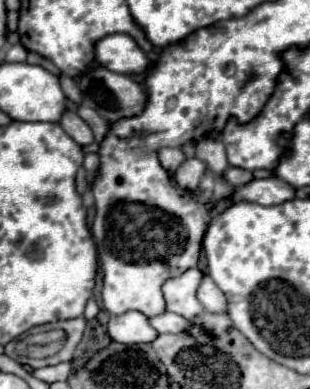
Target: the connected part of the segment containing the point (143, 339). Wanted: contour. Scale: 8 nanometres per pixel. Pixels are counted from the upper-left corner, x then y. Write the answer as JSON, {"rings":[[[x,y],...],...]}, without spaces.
{"rings":[[[127,311],[111,317],[107,333],[117,343],[151,343],[157,335],[157,331],[147,323],[147,317],[139,311]]]}

